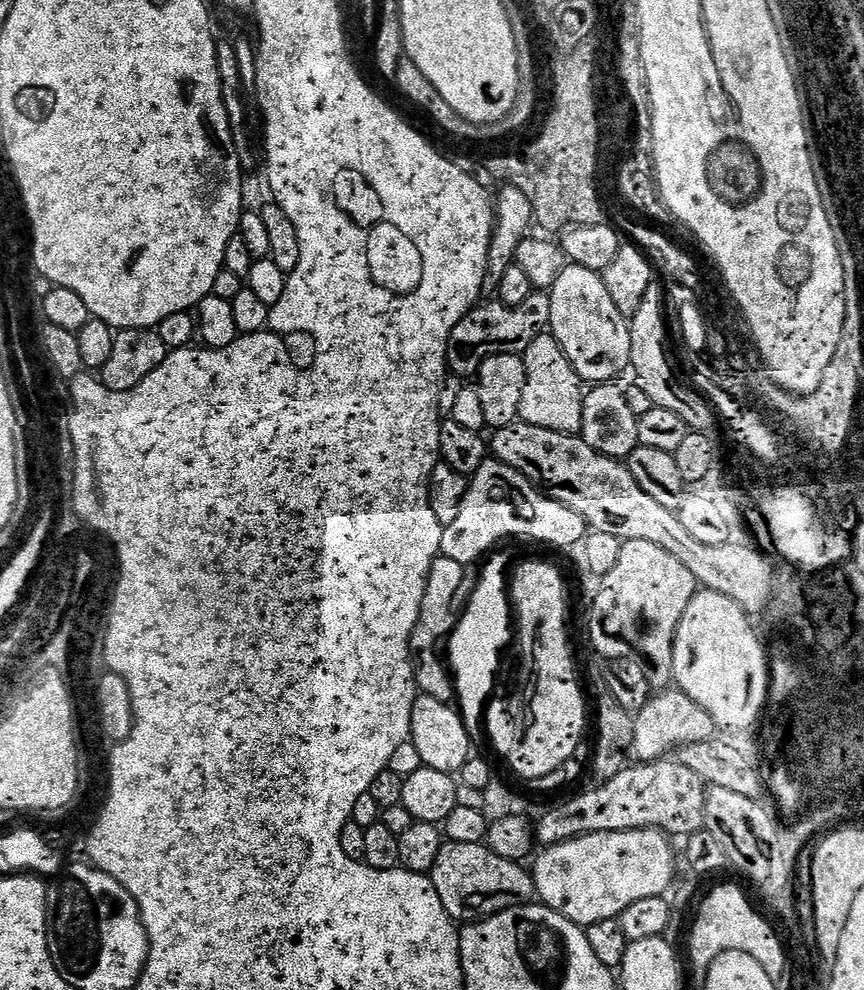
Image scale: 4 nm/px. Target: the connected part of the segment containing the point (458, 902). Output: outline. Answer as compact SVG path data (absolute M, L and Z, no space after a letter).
M448 840L442 846L442 850L438 850L438 862L434 862L430 875L434 890L438 890L438 898L442 898L442 906L449 917L456 922L475 922L507 908L533 903L536 896L536 883L532 881L531 871L524 867L523 863L498 858L498 854L494 854L494 850L490 850L487 843L471 844Z

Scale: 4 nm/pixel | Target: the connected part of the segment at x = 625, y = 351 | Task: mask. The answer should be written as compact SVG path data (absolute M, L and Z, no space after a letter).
M569 263L550 285L548 301L550 334L562 346L566 358L574 366L581 381L592 386L606 384L620 378L616 376L622 375L624 371L629 371L632 362L632 329L629 321L618 310L618 306L614 306L601 273L587 269L586 266Z

